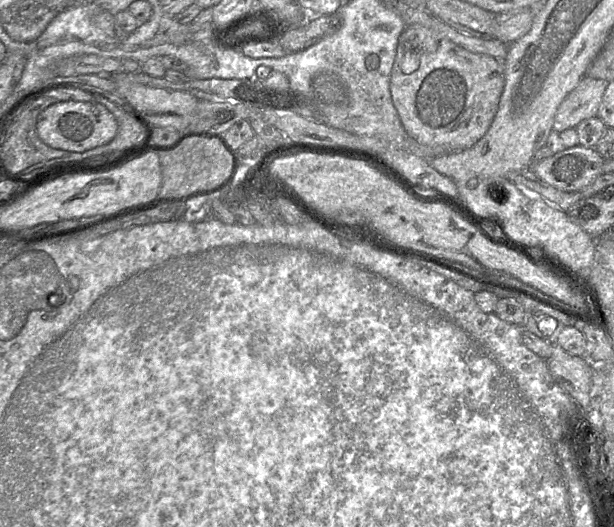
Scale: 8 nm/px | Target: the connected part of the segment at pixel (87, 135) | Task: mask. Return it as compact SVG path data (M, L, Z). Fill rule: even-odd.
M65 101L50 105L37 118L39 138L48 146L68 152L84 152L110 143L118 132L114 115L95 102Z

